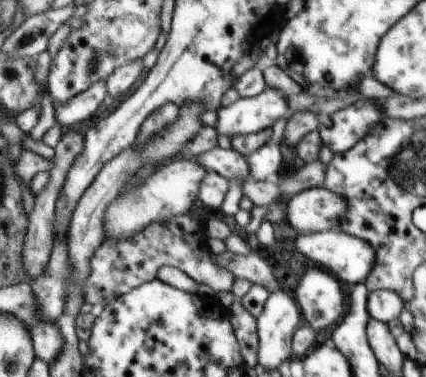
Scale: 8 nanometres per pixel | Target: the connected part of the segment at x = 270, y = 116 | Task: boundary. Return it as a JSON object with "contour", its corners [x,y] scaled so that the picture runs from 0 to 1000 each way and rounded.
{"contour":[[[624,233],[610,252],[563,260],[545,279],[509,294],[509,355],[542,366],[547,358],[587,358],[638,340],[660,313],[678,316],[676,255],[657,239]]]}

